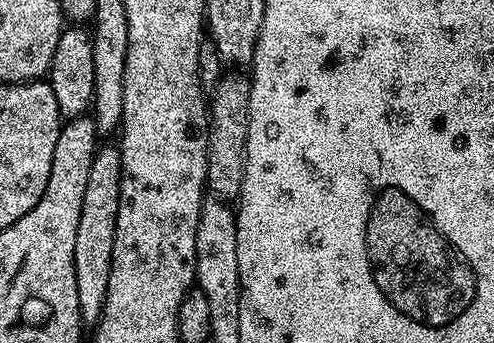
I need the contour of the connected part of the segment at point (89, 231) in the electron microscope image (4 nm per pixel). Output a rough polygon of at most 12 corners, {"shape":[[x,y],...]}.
{"shape":[[122,162],[92,163],[76,227],[83,326],[102,320]]}

